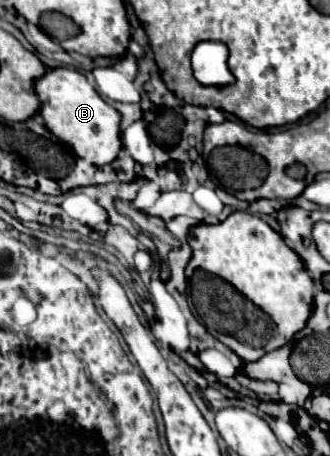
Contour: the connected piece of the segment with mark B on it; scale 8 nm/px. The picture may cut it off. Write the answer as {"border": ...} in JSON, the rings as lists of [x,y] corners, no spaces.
{"border":[[[66,66],[48,68],[34,82],[34,90],[42,102],[38,114],[44,118],[46,128],[64,144],[68,144],[82,160],[104,166],[116,158],[118,150],[122,148],[120,114],[100,98],[100,94],[78,70]]]}

